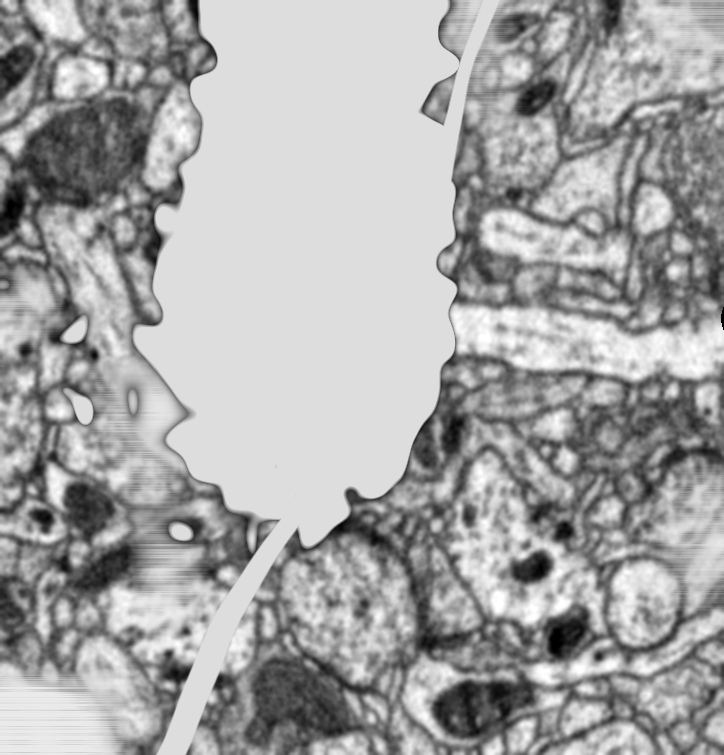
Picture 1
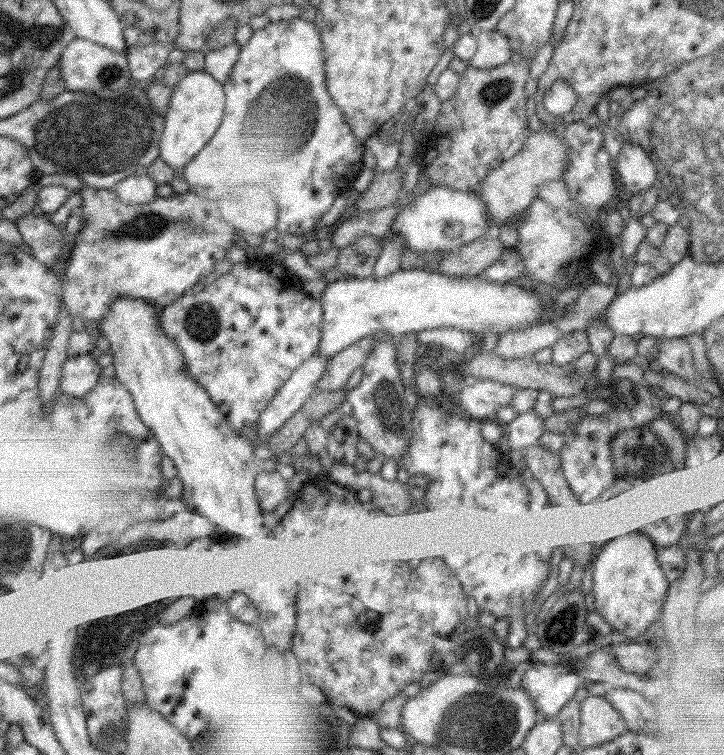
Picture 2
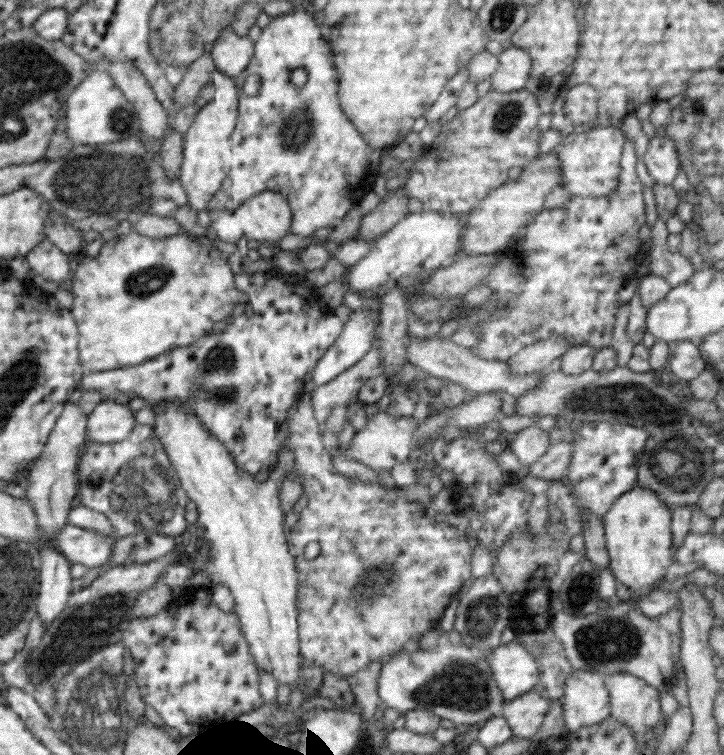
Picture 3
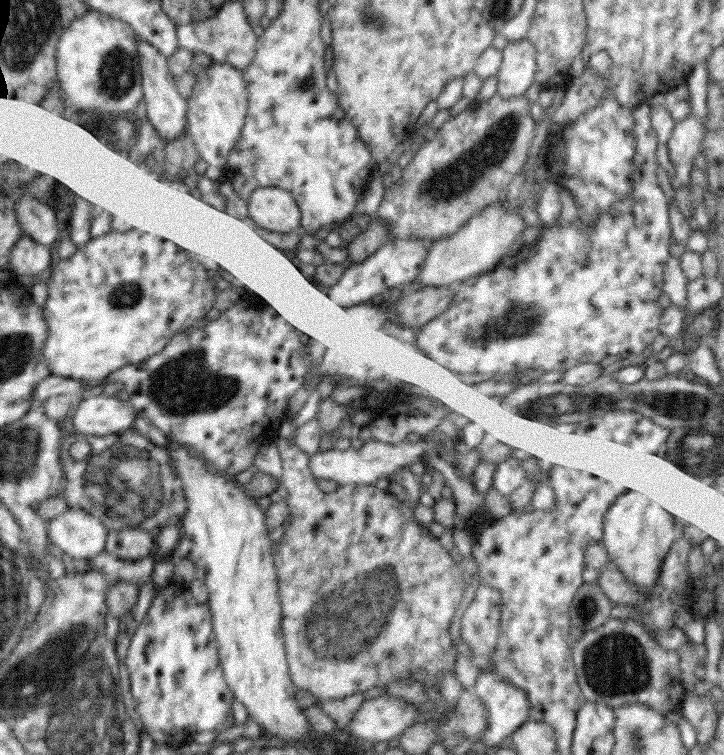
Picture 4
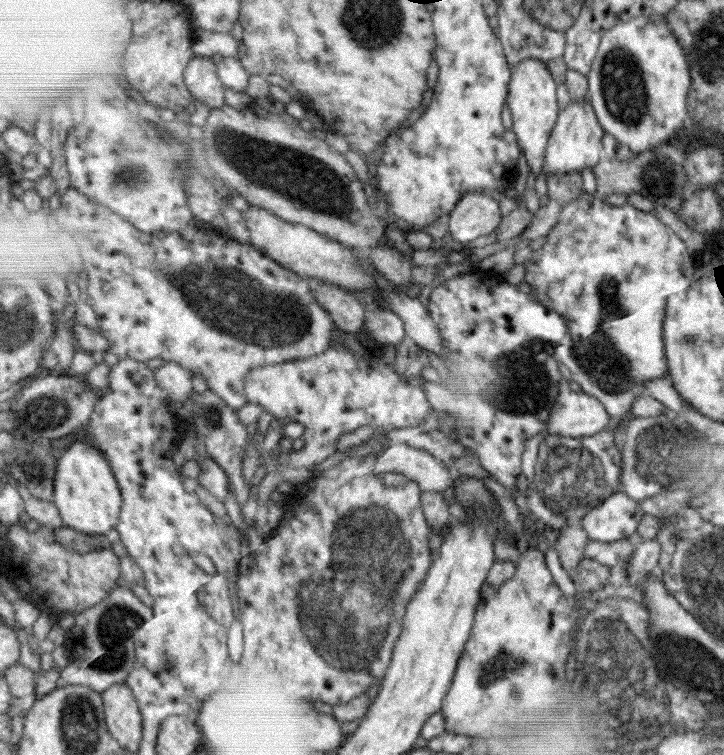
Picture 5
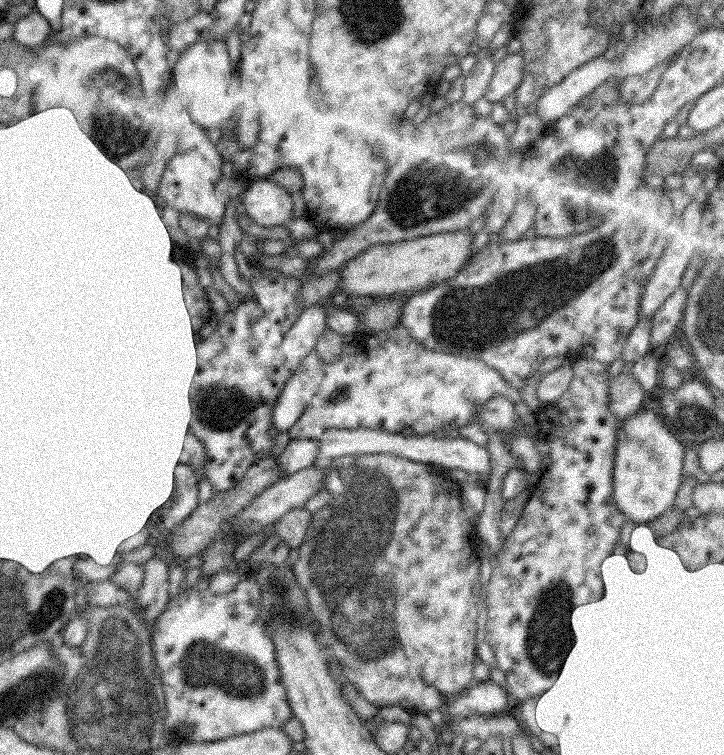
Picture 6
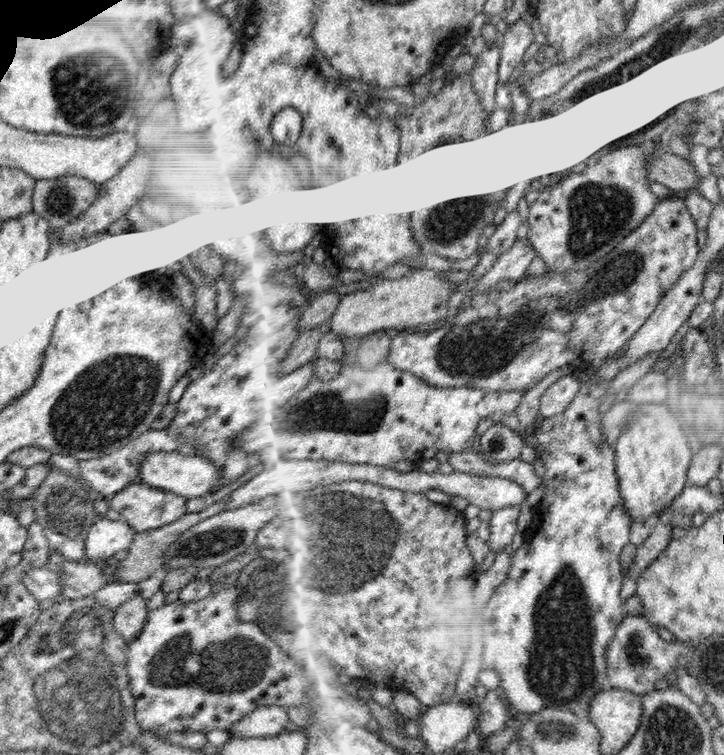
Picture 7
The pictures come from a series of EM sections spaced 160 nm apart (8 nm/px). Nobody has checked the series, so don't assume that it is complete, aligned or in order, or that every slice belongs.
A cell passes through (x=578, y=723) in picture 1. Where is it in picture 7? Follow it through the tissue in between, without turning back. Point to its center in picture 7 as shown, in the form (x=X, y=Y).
(x=616, y=713)

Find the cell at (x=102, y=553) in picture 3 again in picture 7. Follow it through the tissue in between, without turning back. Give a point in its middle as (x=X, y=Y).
(x=109, y=536)

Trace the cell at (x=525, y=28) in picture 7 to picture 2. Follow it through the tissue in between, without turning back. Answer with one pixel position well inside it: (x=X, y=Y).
(x=494, y=50)

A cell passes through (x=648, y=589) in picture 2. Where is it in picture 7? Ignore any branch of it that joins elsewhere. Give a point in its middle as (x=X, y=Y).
(x=653, y=457)

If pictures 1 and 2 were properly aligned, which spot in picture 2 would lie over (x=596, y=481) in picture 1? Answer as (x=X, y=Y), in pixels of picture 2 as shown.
(x=568, y=437)

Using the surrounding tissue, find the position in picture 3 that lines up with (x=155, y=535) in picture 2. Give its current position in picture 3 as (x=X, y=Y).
(x=149, y=569)

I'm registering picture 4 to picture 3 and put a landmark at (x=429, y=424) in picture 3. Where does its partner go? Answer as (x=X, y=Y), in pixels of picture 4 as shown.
(x=410, y=449)

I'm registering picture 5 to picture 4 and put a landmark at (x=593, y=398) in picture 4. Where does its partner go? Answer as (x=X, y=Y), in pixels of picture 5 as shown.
(x=148, y=398)

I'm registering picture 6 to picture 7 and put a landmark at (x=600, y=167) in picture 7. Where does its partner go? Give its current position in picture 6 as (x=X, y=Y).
(x=577, y=146)

